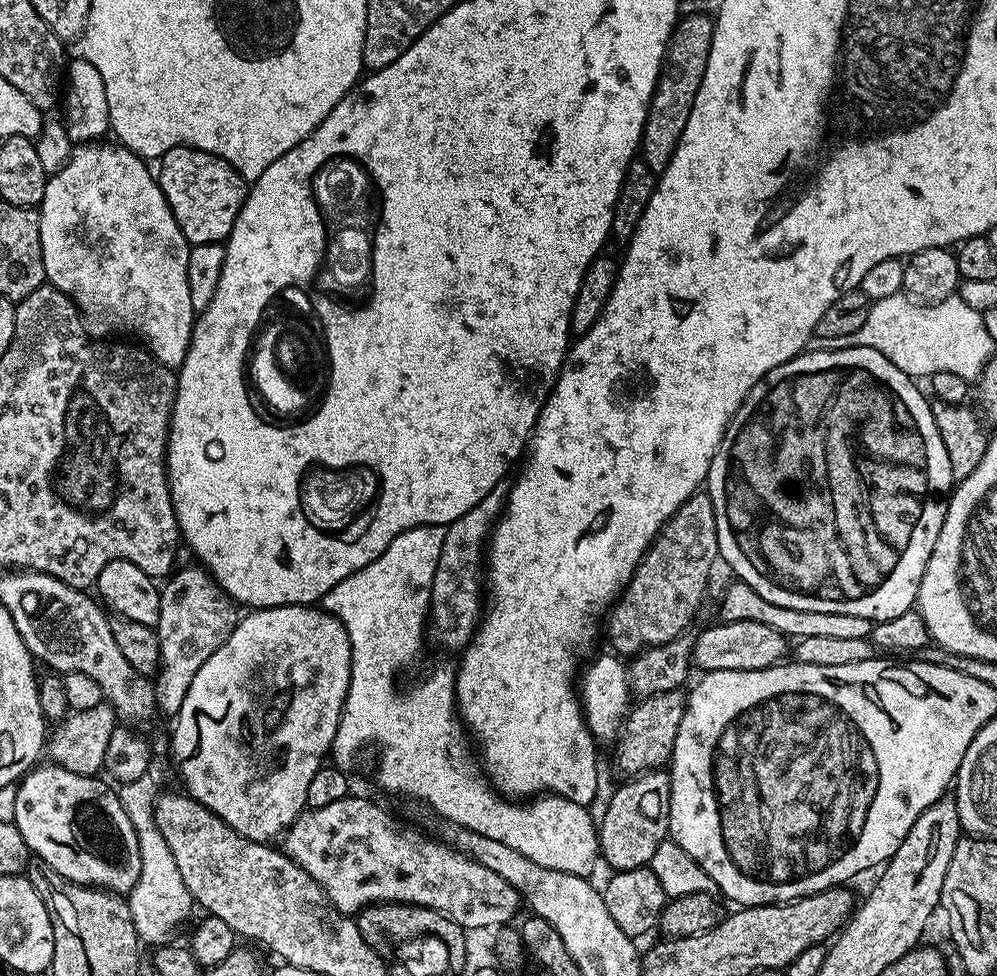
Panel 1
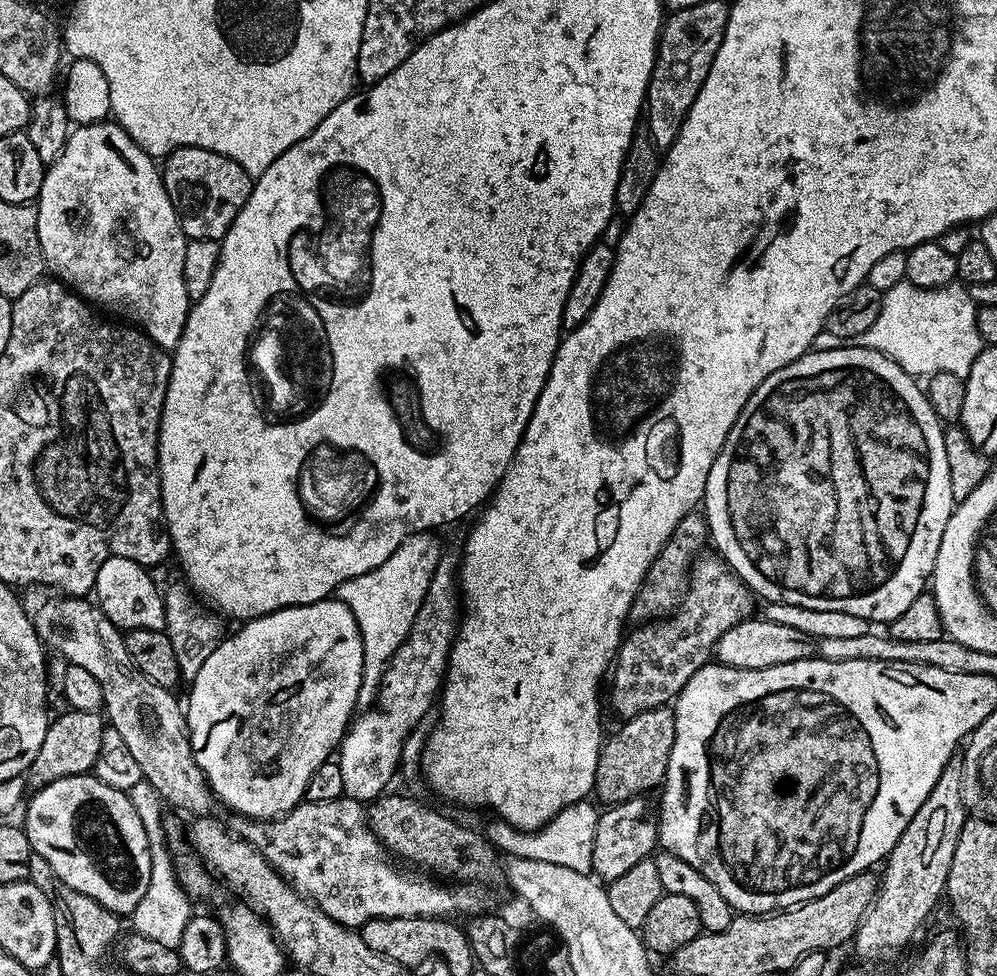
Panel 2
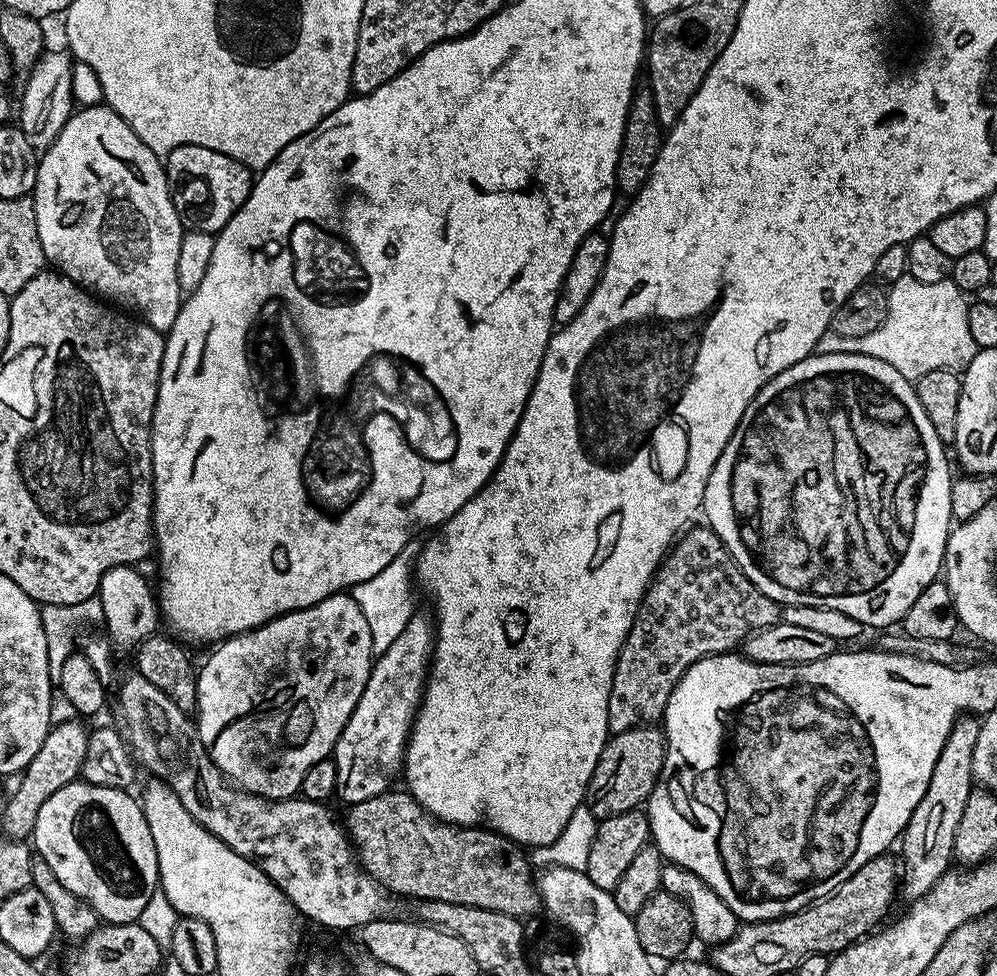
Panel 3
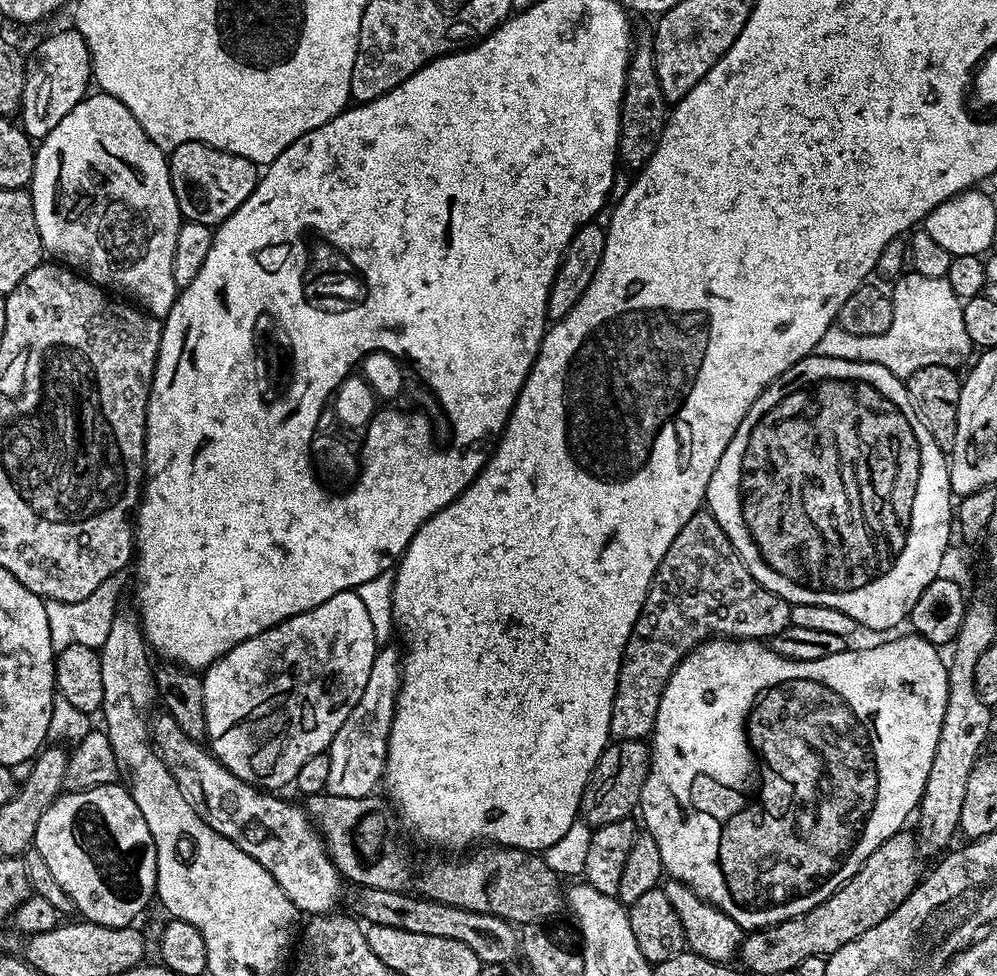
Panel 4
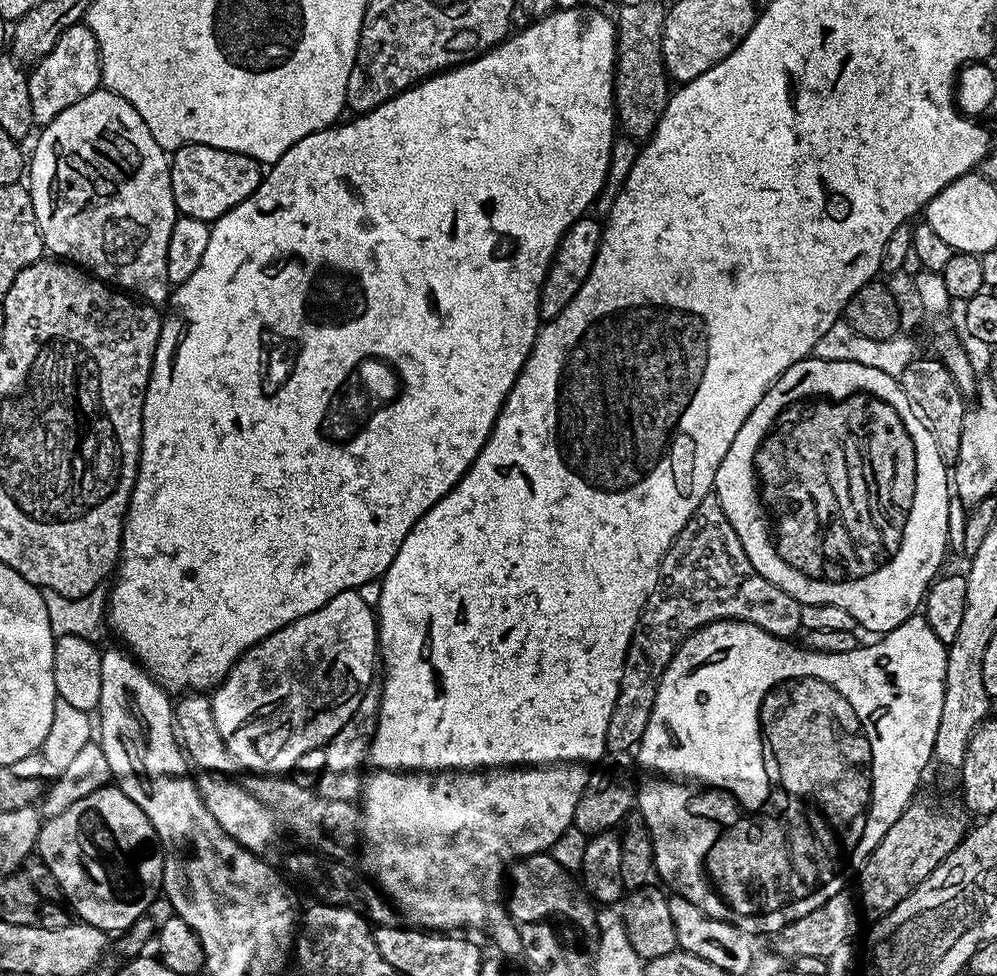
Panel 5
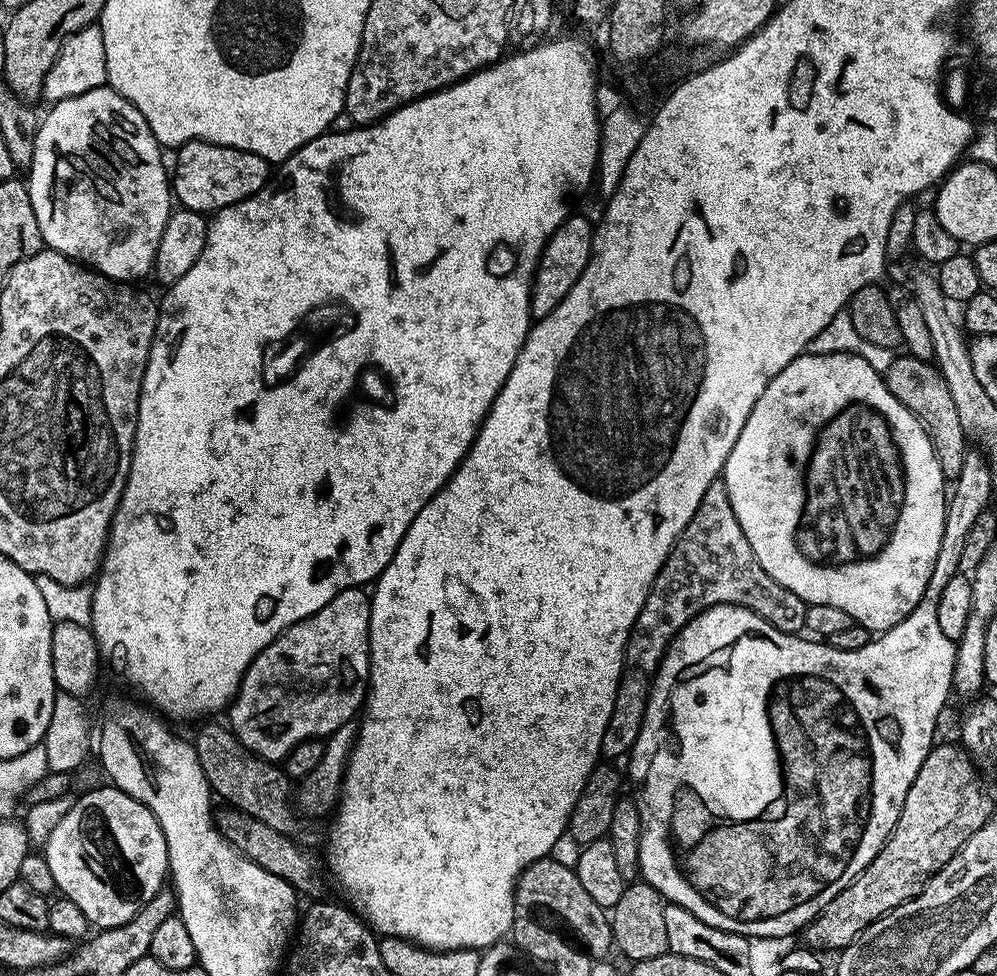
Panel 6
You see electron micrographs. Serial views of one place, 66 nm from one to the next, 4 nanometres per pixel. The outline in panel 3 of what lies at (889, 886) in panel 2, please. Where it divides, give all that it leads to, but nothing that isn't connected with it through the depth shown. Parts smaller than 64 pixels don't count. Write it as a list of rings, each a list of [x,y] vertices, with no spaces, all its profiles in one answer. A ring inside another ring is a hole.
[[[964,714],[957,720],[946,738],[946,746],[942,746],[942,754],[938,754],[938,762],[934,762],[934,774],[930,774],[930,786],[926,786],[926,794],[922,794],[922,802],[914,810],[910,822],[902,833],[904,844],[904,864],[902,860],[902,892],[908,895],[909,901],[917,900],[922,894],[930,891],[949,871],[954,864],[954,834],[958,834],[958,822],[962,822],[962,810],[966,810],[966,802],[974,790],[972,771],[974,770],[974,746],[978,743],[980,720],[975,715]]]

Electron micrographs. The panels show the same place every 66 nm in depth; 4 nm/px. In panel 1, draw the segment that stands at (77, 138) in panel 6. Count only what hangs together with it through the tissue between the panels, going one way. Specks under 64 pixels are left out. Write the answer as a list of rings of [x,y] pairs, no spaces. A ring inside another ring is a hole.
[[[119,142],[81,143],[73,147],[66,166],[62,170],[51,173],[46,186],[44,200],[38,205],[40,213],[40,241],[42,242],[42,262],[47,283],[53,288],[62,290],[76,304],[80,312],[80,319],[84,321],[84,328],[93,338],[116,338],[119,332],[125,332],[125,337],[135,338],[143,347],[151,352],[152,357],[162,362],[167,368],[179,369],[180,363],[186,358],[186,350],[192,341],[192,325],[194,313],[190,306],[190,286],[186,282],[186,262],[188,261],[189,242],[182,234],[166,198],[162,194],[157,177],[147,168],[145,161],[135,156],[130,149]]]

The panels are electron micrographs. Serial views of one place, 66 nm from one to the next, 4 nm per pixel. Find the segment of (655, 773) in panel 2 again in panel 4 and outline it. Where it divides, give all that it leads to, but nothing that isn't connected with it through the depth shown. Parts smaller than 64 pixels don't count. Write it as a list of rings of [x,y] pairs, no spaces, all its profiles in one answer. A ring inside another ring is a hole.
[[[618,740],[609,743],[582,794],[580,816],[589,829],[595,830],[610,822],[627,820],[637,811],[649,767],[650,748],[644,740]]]

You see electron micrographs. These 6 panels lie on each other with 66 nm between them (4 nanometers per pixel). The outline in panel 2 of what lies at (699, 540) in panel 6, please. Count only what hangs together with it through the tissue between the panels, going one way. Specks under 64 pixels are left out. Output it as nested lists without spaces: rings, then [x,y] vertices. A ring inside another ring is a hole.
[[[701,554],[692,563],[692,569],[688,571],[688,587],[684,589],[684,599],[675,611],[663,618],[641,623],[620,641],[620,650],[616,653],[610,684],[612,680],[612,708],[620,715],[621,721],[634,718],[646,710],[671,705],[686,686],[686,682],[690,682],[690,678],[694,678],[697,670],[713,659],[718,638],[722,638],[722,634],[726,634],[726,630],[730,630],[732,626],[738,626],[738,622],[753,615],[752,589],[740,581],[740,577],[719,555],[708,555]]]

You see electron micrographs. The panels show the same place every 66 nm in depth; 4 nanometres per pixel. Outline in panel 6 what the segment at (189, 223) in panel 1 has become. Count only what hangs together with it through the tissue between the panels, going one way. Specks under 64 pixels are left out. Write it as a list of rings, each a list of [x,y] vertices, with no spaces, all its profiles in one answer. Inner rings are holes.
[[[191,140],[188,144],[181,144],[175,156],[176,172],[174,168],[170,187],[179,207],[189,208],[192,212],[215,214],[247,196],[253,196],[270,179],[270,165],[258,154],[211,144],[205,140]]]

